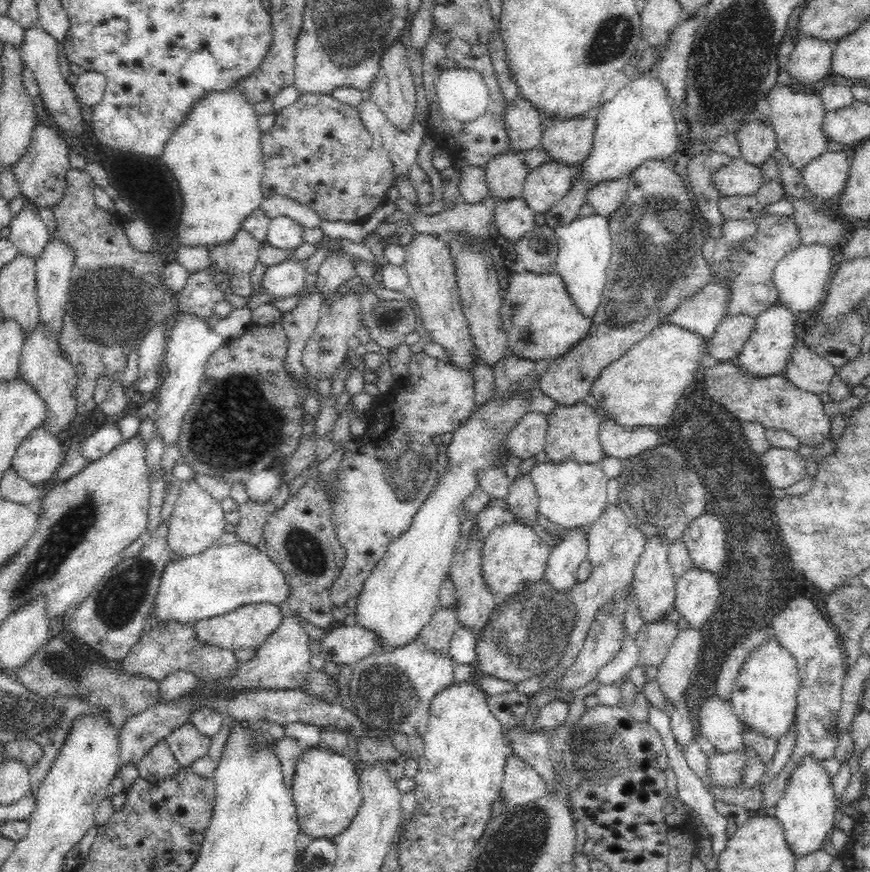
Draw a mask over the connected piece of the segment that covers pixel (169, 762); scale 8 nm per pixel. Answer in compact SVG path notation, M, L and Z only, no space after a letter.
M162 738L158 744L154 744L137 764L139 777L151 782L164 780L181 768L174 754L169 748L169 742Z

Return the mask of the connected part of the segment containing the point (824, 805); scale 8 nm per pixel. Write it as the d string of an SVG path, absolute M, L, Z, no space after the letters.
M804 756L788 776L786 790L774 809L774 816L783 825L786 841L794 854L808 855L814 849L822 847L839 818L840 800L837 801L833 778L829 776L822 763L814 756Z

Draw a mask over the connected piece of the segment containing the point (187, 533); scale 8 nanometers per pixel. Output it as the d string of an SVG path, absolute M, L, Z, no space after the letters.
M193 478L179 481L179 483L180 496L168 519L168 545L175 556L183 559L198 555L217 545L226 532L226 524L229 522L226 521L221 501L212 498L202 490Z

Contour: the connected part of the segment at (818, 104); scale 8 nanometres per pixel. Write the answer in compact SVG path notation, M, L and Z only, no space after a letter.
M776 85L768 93L767 101L771 108L770 123L776 131L778 148L785 154L794 168L800 170L809 160L827 150L829 142L822 124L827 112L822 97L818 93L807 92L804 86Z

